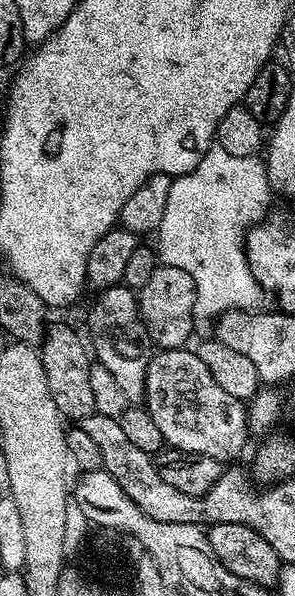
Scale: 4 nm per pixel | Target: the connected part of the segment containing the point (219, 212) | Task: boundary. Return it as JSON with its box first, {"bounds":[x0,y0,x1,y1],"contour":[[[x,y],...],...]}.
{"bounds":[157,143,273,322],"contour":[[[218,143],[193,171],[174,178],[169,187],[165,219],[157,230],[157,257],[169,267],[189,271],[193,286],[196,322],[214,322],[222,313],[234,309],[258,310],[265,290],[257,283],[247,262],[247,231],[269,212],[273,190],[267,178],[267,166],[258,156],[232,155]]]}

